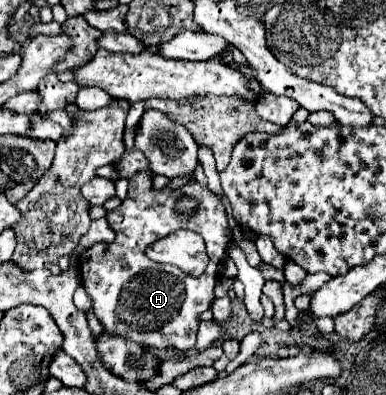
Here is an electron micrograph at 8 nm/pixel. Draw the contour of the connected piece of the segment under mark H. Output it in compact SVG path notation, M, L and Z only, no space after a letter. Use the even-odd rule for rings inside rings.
M142 171L130 179L128 197L122 201L122 205L108 213L110 227L116 231L116 239L112 243L100 243L92 245L88 251L80 255L80 277L86 293L92 297L94 303L94 315L104 325L108 333L116 333L120 337L132 339L146 349L160 349L160 351L174 351L174 353L186 353L196 343L196 331L200 325L200 315L210 307L214 301L214 287L218 283L218 271L220 263L226 259L226 251L230 245L230 239L226 237L226 209L220 203L220 199L202 187L196 181L190 181L182 189L170 191L168 187L154 191L152 189L152 171ZM180 197L194 197L198 201L196 209L186 217L186 213L178 213L176 205ZM176 229L190 229L204 237L206 249L210 255L206 273L202 277L188 277L180 269L156 269L154 261L144 257L144 251L154 241L170 235Z

